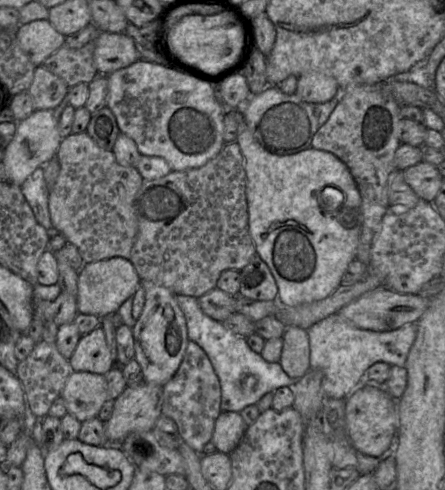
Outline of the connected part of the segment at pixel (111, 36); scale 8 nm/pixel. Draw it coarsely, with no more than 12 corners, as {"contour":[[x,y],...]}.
{"contour":[[98,33],[94,63],[107,76],[139,59],[125,33]]}

